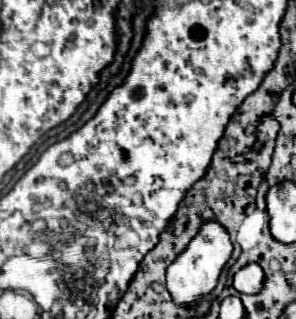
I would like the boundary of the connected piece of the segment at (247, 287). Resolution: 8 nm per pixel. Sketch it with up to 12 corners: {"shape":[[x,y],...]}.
{"shape":[[255,263],[241,267],[233,277],[239,293],[259,293],[263,269]]}

